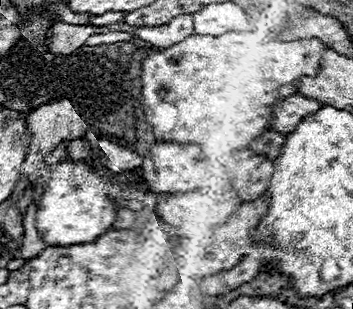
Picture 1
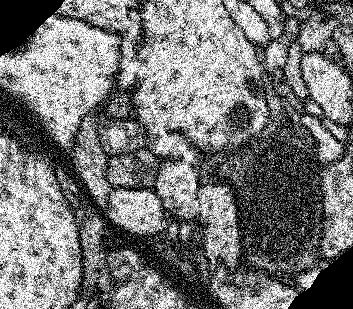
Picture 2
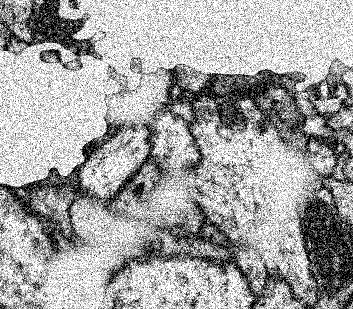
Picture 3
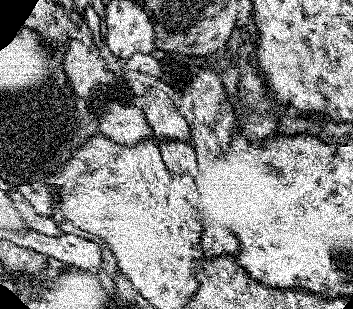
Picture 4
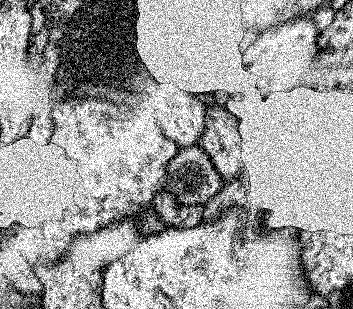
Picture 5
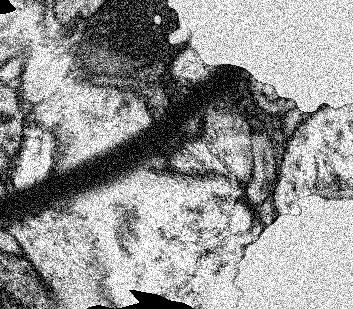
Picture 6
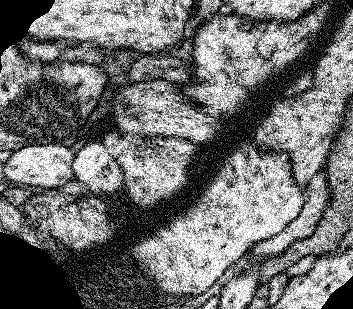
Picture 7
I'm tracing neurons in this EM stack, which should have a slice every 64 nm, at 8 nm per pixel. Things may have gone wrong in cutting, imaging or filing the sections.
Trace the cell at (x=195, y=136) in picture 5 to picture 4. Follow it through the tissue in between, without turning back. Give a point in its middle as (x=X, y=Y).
(x=124, y=123)

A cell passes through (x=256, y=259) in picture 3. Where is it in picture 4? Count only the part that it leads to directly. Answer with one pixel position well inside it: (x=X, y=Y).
(x=218, y=239)

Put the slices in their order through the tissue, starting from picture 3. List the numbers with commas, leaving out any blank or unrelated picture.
3, 2, 1, 5, 6, 4, 7

